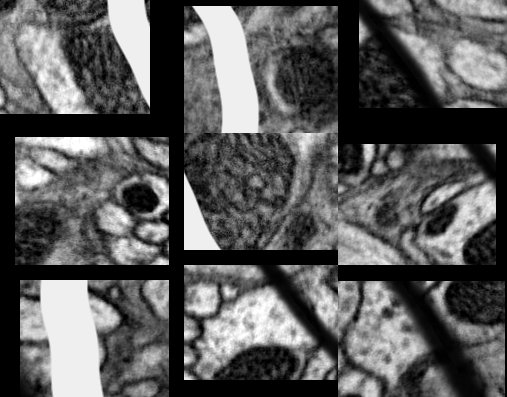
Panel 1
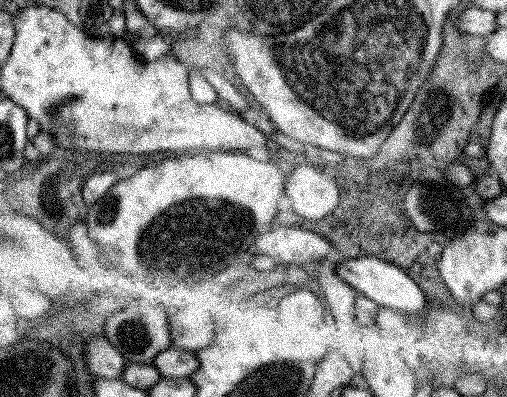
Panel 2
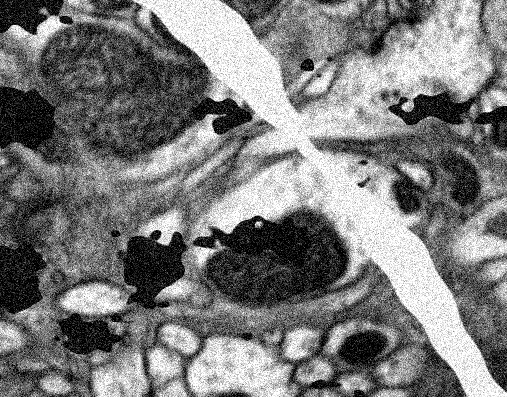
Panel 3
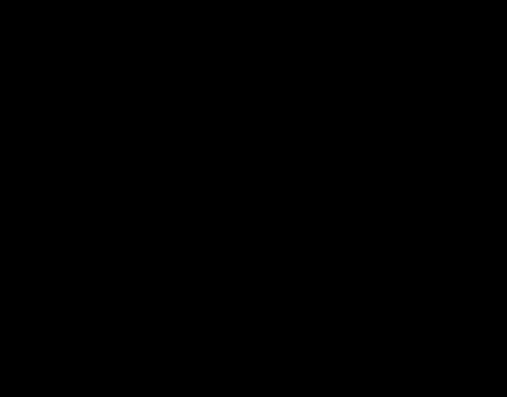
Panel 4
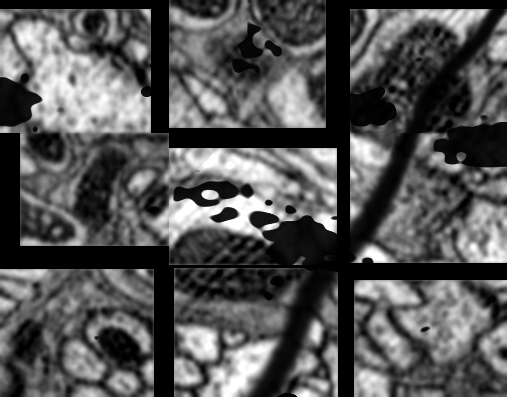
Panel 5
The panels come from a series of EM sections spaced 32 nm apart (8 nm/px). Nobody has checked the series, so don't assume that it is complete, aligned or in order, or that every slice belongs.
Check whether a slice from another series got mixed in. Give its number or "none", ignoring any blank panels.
none

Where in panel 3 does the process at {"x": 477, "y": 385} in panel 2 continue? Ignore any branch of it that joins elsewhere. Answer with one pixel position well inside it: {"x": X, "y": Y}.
{"x": 39, "y": 367}

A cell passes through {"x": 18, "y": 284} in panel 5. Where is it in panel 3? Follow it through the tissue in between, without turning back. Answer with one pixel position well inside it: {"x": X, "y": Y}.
{"x": 489, "y": 273}

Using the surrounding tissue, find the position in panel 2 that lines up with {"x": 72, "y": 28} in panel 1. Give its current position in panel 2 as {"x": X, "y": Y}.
{"x": 272, "y": 35}

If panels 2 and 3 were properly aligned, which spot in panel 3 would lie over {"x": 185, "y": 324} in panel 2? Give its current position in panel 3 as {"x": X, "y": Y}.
{"x": 305, "y": 340}

